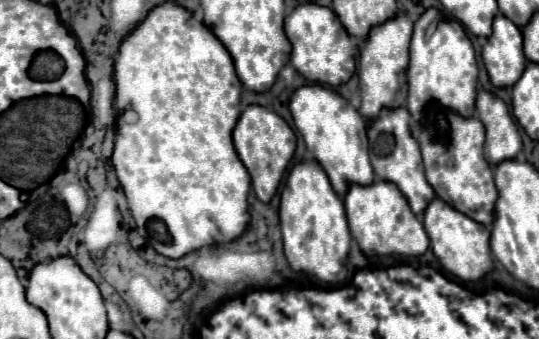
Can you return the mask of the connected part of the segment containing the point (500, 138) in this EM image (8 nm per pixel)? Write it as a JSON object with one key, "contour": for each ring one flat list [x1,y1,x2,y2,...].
{"contour":[[480,91,476,97,476,117,486,127,484,157,490,167,496,167,496,161,504,161,504,157,516,157,522,151,518,127,502,99,488,91]]}

